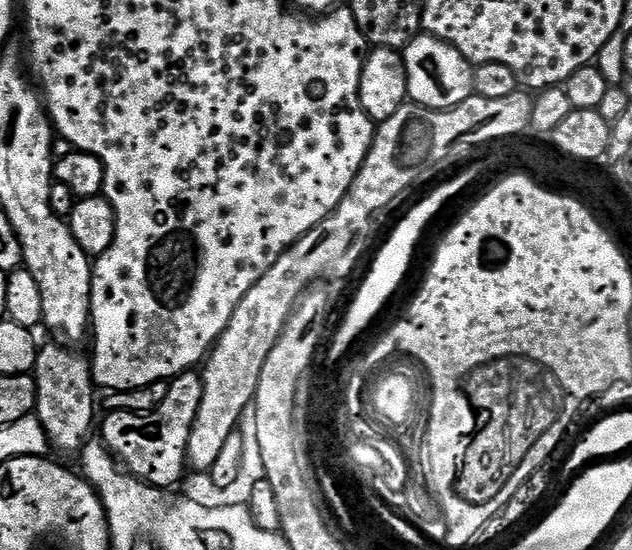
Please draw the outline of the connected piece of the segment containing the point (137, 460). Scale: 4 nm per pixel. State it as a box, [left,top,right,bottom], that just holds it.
[101,371,203,490]

